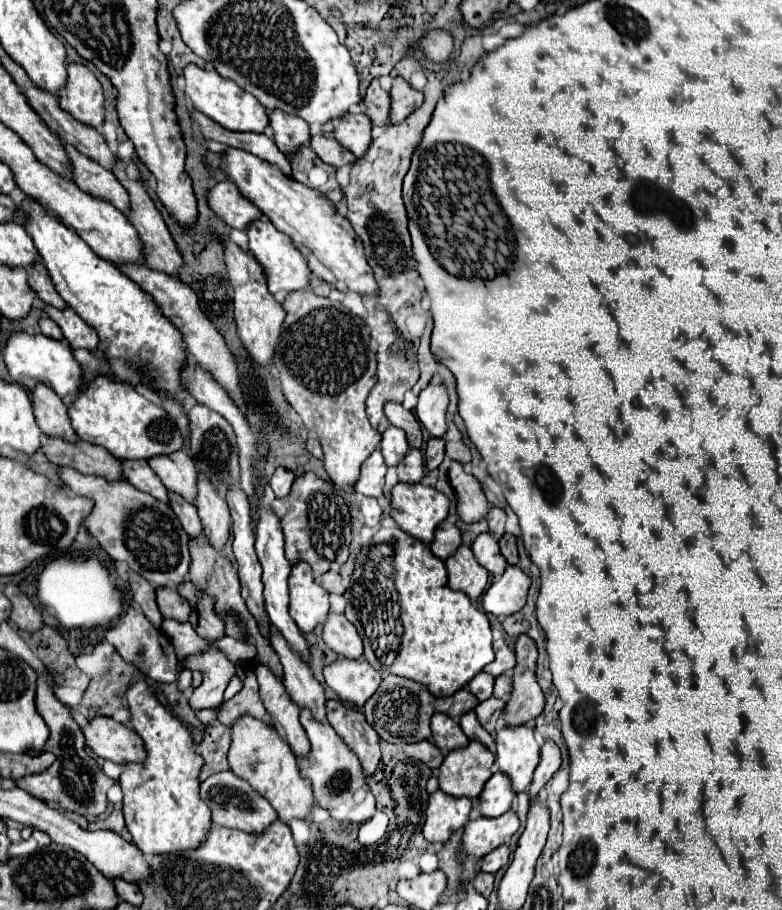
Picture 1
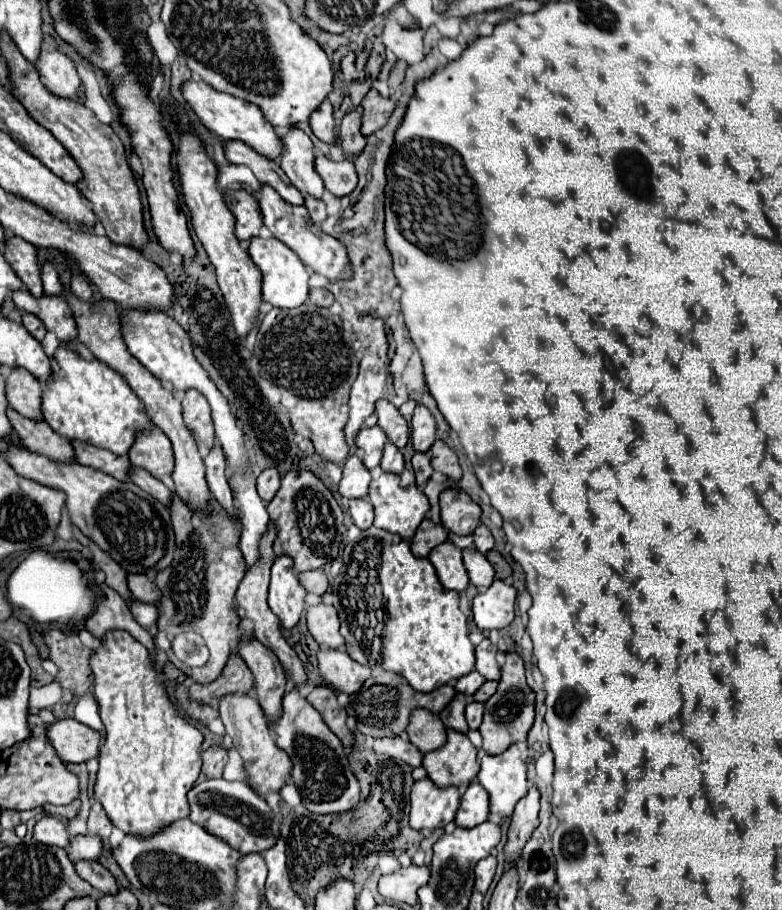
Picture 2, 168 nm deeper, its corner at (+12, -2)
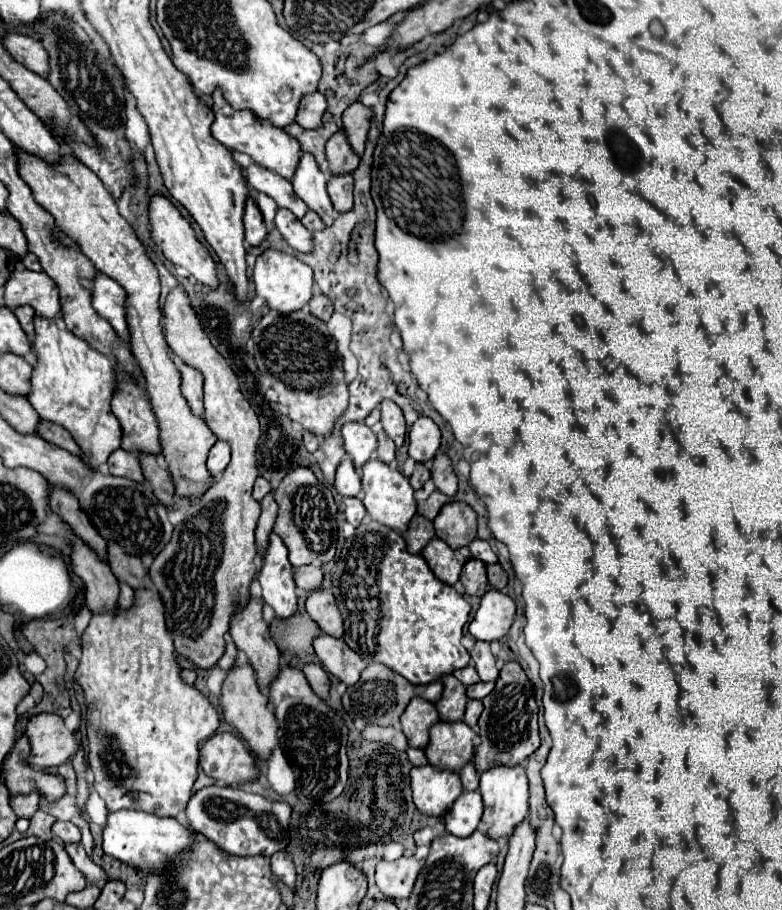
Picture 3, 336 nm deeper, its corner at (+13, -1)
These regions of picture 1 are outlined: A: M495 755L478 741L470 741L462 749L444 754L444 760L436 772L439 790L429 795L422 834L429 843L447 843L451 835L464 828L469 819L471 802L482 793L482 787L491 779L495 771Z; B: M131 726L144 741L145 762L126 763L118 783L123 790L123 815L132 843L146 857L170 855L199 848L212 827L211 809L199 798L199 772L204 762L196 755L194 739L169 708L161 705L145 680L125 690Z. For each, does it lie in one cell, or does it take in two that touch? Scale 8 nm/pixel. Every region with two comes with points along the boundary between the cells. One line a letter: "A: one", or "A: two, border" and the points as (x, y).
A: two, border (439, 790), (442, 789), (452, 796), (466, 796), (472, 799)
B: one

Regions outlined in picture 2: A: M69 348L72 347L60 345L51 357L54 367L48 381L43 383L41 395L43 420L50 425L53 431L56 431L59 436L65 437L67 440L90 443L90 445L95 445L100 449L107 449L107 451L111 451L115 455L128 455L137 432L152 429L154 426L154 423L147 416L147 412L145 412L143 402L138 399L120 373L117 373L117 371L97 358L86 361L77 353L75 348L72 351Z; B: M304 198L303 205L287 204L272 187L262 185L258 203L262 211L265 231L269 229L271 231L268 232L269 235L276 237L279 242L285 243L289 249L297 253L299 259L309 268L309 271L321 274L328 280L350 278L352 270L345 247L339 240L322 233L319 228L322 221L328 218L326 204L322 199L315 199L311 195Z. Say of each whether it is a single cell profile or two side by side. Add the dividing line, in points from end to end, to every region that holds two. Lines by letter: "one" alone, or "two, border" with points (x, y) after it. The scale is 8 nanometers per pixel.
A: one
B: two, border (304, 204), (308, 219), (318, 227)

